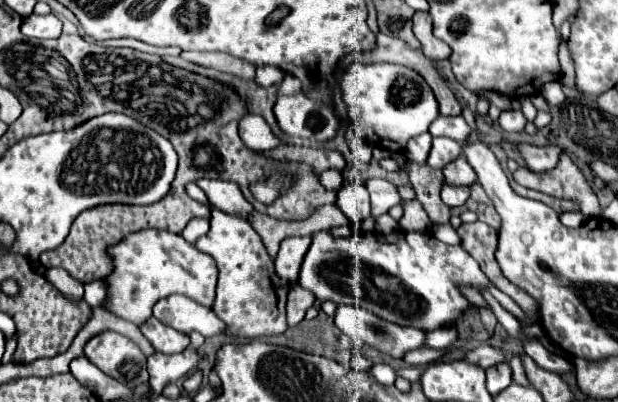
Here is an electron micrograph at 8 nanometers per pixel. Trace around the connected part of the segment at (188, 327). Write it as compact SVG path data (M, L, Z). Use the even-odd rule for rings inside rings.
M171 295L157 301L153 307L153 317L181 333L199 331L203 337L211 337L223 331L223 323L219 323L217 315L209 307L181 295Z

